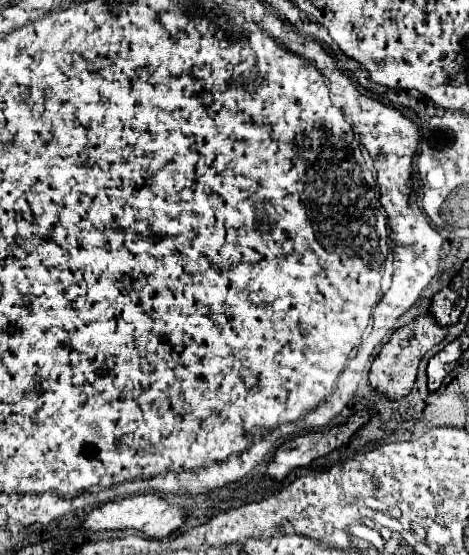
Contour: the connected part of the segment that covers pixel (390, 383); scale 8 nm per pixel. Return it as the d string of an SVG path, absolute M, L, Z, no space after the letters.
M430 311L422 313L420 317L416 317L408 325L396 329L394 335L390 337L390 341L382 347L376 361L372 363L372 369L370 369L372 387L382 391L388 399L406 397L416 381L416 371L418 371L422 357L426 355L426 351L430 351L434 345L438 345L446 335L448 335L448 327L438 325L438 321L434 319L434 315Z

